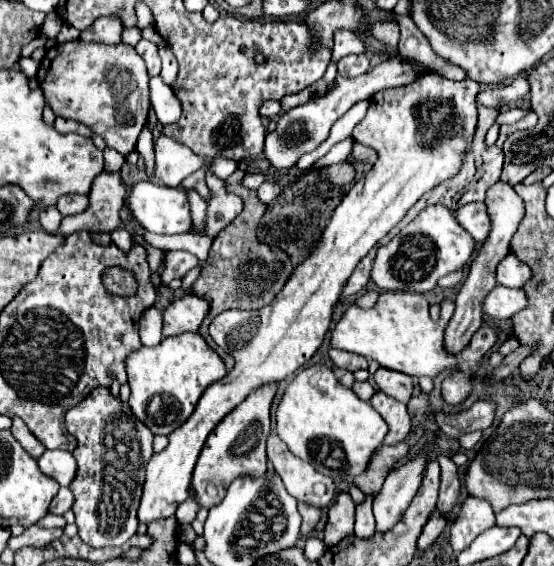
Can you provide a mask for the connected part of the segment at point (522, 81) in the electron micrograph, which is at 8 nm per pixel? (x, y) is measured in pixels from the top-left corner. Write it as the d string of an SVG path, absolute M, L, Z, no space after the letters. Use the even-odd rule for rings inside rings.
M518 76L514 78L510 84L506 86L498 86L498 88L488 88L478 92L476 102L486 106L486 108L498 108L498 106L510 106L522 98L526 98L530 92L530 84L526 76Z

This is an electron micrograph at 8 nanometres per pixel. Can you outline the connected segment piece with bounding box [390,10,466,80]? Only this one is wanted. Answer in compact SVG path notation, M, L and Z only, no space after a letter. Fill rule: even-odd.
M392 12L392 18L400 24L400 44L398 44L398 54L402 58L408 58L408 60L416 60L418 64L422 64L428 72L434 72L434 74L442 74L446 78L454 78L454 80L462 80L466 78L464 70L460 66L454 66L450 62L446 62L444 58L438 58L428 40L424 38L422 32L418 32L416 24L412 22L410 16L406 14L396 14Z

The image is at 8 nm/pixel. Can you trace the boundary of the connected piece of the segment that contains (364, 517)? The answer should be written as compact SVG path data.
M366 496L362 504L356 506L356 528L354 534L360 538L368 538L374 534L374 514L372 514L372 496Z

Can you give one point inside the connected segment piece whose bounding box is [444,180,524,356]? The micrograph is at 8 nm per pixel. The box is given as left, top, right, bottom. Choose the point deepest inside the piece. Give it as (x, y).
(505, 208)

